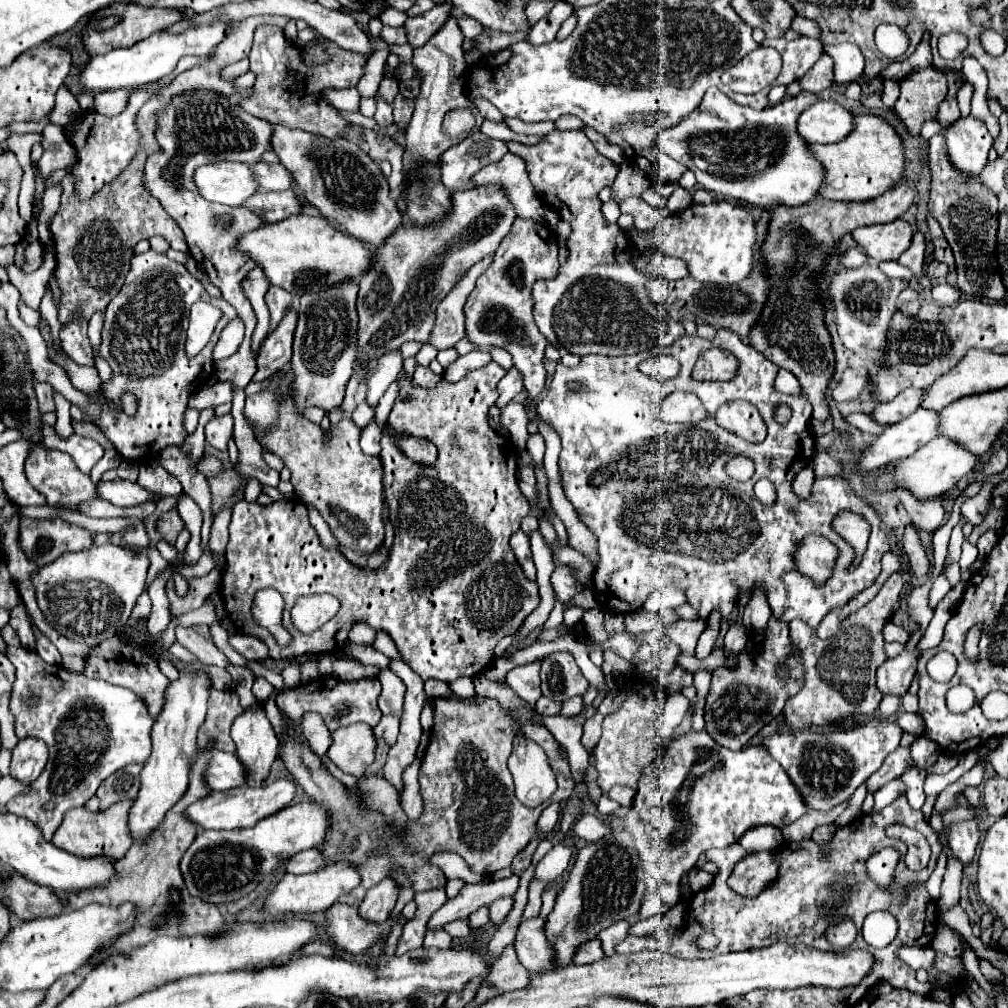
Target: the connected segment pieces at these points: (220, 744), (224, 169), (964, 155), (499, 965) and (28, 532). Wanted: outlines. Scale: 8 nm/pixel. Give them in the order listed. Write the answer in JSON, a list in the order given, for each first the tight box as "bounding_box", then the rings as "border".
[{"bounding_box":[198,688,242,752],"border":[[[212,688],[208,700],[206,722],[198,732],[198,746],[206,746],[210,738],[216,740],[216,748],[224,752],[234,752],[234,742],[230,738],[230,726],[234,718],[242,712],[238,696],[234,690]]]},{"bounding_box":[194,162,258,206],"border":[[[240,162],[206,164],[196,170],[194,182],[206,200],[226,206],[244,206],[258,190],[252,168]]]},{"bounding_box":[920,116,992,178],"border":[[[972,116],[958,118],[948,126],[942,126],[938,122],[926,122],[920,136],[928,140],[934,134],[944,136],[948,160],[956,172],[968,178],[980,176],[980,172],[988,164],[988,152],[992,148],[992,136],[986,130],[984,122]]]},{"bounding_box":[472,946,530,1006],"border":[[[506,946],[502,956],[498,960],[494,960],[494,972],[490,972],[490,978],[486,978],[478,992],[476,998],[472,1002],[472,1006],[480,1006],[500,994],[518,990],[528,986],[530,982],[530,972],[526,972],[526,968],[522,968],[522,964],[516,958],[514,946]]]},{"bounding_box":[18,518,92,568],"border":[[[20,518],[18,544],[26,558],[38,568],[54,562],[64,552],[82,552],[92,546],[92,532],[72,526],[60,518],[32,520]]]}]

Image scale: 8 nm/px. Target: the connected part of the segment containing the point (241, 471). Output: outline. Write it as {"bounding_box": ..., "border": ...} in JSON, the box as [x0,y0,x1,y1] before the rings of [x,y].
{"bounding_box":[232,386,280,488],"border":[[[232,386],[232,390],[234,390],[234,398],[232,398],[233,438],[239,450],[238,463],[233,470],[240,476],[246,476],[246,478],[254,476],[264,486],[276,488],[280,484],[280,474],[264,462],[262,446],[250,440],[250,430],[246,428],[246,420],[242,420],[244,390],[238,386]]]}

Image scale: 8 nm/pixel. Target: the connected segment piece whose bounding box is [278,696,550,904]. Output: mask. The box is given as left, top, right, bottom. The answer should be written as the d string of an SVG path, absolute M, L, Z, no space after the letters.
M438 696L438 698L428 698L432 710L434 710L434 732L430 736L430 746L422 758L422 766L420 766L420 792L422 792L422 798L424 798L424 814L418 822L410 820L408 824L408 830L410 834L408 836L398 836L394 834L394 826L386 824L386 820L382 818L382 814L376 814L376 812L370 812L362 800L362 808L358 810L358 804L352 802L346 792L344 792L344 784L340 780L336 780L328 768L324 766L324 762L310 750L310 746L306 742L298 742L294 736L292 736L292 722L286 720L286 728L282 732L282 740L280 740L280 760L284 762L284 766L290 770L290 774L294 776L296 784L302 786L302 790L314 800L314 802L324 802L324 804L330 804L330 810L334 812L334 828L330 828L330 836L326 836L326 844L320 846L326 860L328 862L338 862L338 860L350 860L358 866L360 870L360 876L362 876L362 882L358 888L354 888L354 892L348 892L346 896L342 896L342 902L344 904L350 904L350 902L362 902L364 900L364 894L374 886L378 884L380 880L388 878L390 876L390 870L394 866L400 866L404 870L404 874L412 880L412 886L416 892L422 892L422 890L428 890L430 888L436 888L436 886L444 886L446 884L446 878L444 874L440 872L438 866L430 866L426 862L426 858L434 852L454 852L454 854L460 854L466 864L470 866L472 872L476 874L494 874L496 870L500 868L508 868L512 858L522 852L528 842L534 838L540 836L538 832L538 818L542 814L542 810L550 804L550 802L544 802L542 806L530 810L526 808L514 794L514 780L512 780L512 774L508 770L508 756L512 752L512 742L516 738L516 732L518 732L518 720L510 714L510 710L502 708L498 704L498 700L492 700L488 698L486 702L480 702L480 704L468 704L460 698L444 698L444 696Z

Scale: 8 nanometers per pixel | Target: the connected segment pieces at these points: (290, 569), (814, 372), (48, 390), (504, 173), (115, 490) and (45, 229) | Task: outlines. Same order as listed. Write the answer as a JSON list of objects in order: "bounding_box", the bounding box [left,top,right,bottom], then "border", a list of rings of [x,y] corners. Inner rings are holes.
[{"bounding_box":[222,362,540,682],"border":[[[490,362],[486,364],[484,368],[478,368],[474,372],[470,372],[468,376],[464,376],[460,382],[456,384],[450,384],[446,380],[440,380],[436,384],[436,388],[420,388],[412,382],[412,378],[406,378],[400,382],[400,394],[394,402],[394,408],[390,412],[390,426],[402,434],[408,434],[408,436],[422,436],[430,442],[436,444],[438,448],[438,460],[436,460],[436,466],[420,466],[416,462],[412,462],[410,458],[406,458],[402,452],[398,452],[398,448],[394,446],[394,442],[390,442],[390,436],[382,436],[382,462],[384,462],[384,496],[388,500],[388,506],[390,506],[390,522],[394,526],[394,546],[392,546],[392,552],[390,552],[390,558],[388,562],[380,568],[380,570],[368,570],[368,568],[354,568],[342,554],[334,552],[334,550],[324,550],[320,546],[320,540],[318,540],[318,534],[316,530],[312,528],[310,520],[308,520],[308,508],[300,502],[300,500],[284,500],[284,502],[274,502],[270,506],[260,506],[260,504],[252,504],[252,502],[244,502],[240,500],[236,506],[234,506],[234,512],[232,512],[232,520],[230,520],[230,542],[228,542],[228,548],[226,548],[226,556],[228,556],[228,568],[224,570],[224,576],[222,576],[222,598],[224,598],[224,604],[226,604],[226,610],[234,622],[234,626],[244,632],[244,634],[250,634],[250,636],[256,636],[258,640],[262,640],[268,650],[270,650],[270,656],[272,658],[292,658],[292,656],[302,656],[302,654],[326,654],[326,652],[334,652],[334,650],[340,650],[346,646],[346,640],[348,640],[348,632],[352,628],[352,624],[358,620],[364,620],[368,622],[374,630],[384,630],[392,636],[392,640],[396,642],[396,648],[398,648],[398,654],[404,656],[404,662],[422,678],[422,680],[430,680],[430,678],[436,678],[436,680],[442,680],[442,682],[452,682],[460,676],[478,676],[488,664],[490,664],[490,652],[494,648],[494,644],[498,644],[500,638],[512,634],[514,630],[518,630],[522,626],[522,622],[528,618],[528,614],[538,606],[540,602],[540,596],[538,596],[538,584],[528,580],[520,568],[520,564],[516,562],[516,556],[510,548],[510,536],[520,530],[520,522],[524,516],[528,516],[530,508],[528,508],[528,502],[526,498],[520,494],[520,488],[518,488],[518,482],[516,482],[516,470],[518,470],[518,452],[516,448],[496,430],[490,428],[488,424],[488,408],[496,402],[498,398],[498,392],[496,392],[496,384],[498,380],[504,376],[506,372],[496,364],[496,362]],[[476,530],[484,532],[484,536],[476,542],[476,548],[472,554],[464,554],[468,550],[468,544],[470,540],[476,538]],[[264,588],[274,588],[278,590],[282,596],[284,596],[284,626],[292,632],[294,640],[288,648],[280,648],[274,640],[272,640],[272,634],[264,628],[260,628],[254,620],[252,620],[252,598],[256,596],[258,590],[264,590]],[[322,592],[328,592],[328,594],[334,594],[338,600],[340,600],[340,610],[338,614],[328,620],[322,630],[316,630],[312,634],[302,634],[300,630],[294,628],[292,620],[290,620],[290,610],[294,606],[294,602],[302,596],[308,596],[308,594],[322,594]]]},{"bounding_box":[750,186,914,422],"border":[[[894,186],[870,202],[830,202],[820,198],[798,208],[776,206],[768,222],[766,238],[760,248],[764,260],[764,276],[768,282],[768,296],[762,314],[758,316],[754,328],[750,328],[750,344],[772,360],[778,368],[790,370],[802,390],[806,392],[810,404],[814,406],[812,418],[826,422],[832,412],[828,406],[828,384],[832,382],[836,370],[836,356],[832,348],[832,336],[824,322],[824,302],[820,302],[818,276],[830,256],[830,248],[836,250],[844,234],[860,226],[886,224],[900,218],[914,198],[908,194],[908,186]],[[804,232],[810,240],[800,240],[798,234]]]},{"bounding_box":[36,384,54,412],"border":[[[36,384],[36,400],[38,400],[38,412],[50,412],[54,404],[54,388],[50,384]]]},{"bounding_box":[472,152,560,230],"border":[[[508,152],[500,162],[486,166],[472,176],[472,184],[476,186],[490,184],[490,182],[502,184],[506,188],[506,194],[512,200],[516,214],[520,218],[534,220],[534,224],[538,226],[552,226],[556,230],[560,222],[558,214],[554,210],[548,210],[548,206],[536,196],[528,180],[526,166],[518,156]]]},{"bounding_box":[98,480,156,508],"border":[[[112,480],[112,482],[98,482],[98,494],[102,500],[108,500],[116,506],[128,508],[136,504],[144,504],[148,500],[156,502],[156,494],[142,488],[138,482],[128,480]]]},{"bounding_box":[38,184,62,244],"border":[[[58,184],[58,188],[48,188],[44,192],[42,198],[42,211],[38,219],[38,232],[39,237],[43,244],[54,244],[52,233],[49,230],[50,223],[59,210],[60,200],[62,196],[62,186]]]}]

